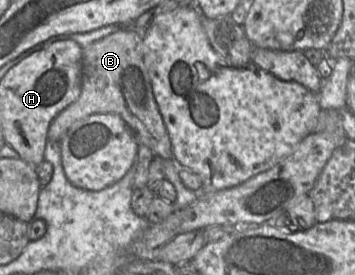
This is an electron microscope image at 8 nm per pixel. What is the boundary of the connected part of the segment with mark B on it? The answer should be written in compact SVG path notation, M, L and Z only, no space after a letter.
M124 27L83 49L80 95L52 120L48 140L59 143L74 123L99 113L118 115L136 135L139 145L149 147L163 160L173 159L172 144L144 64L142 31Z

